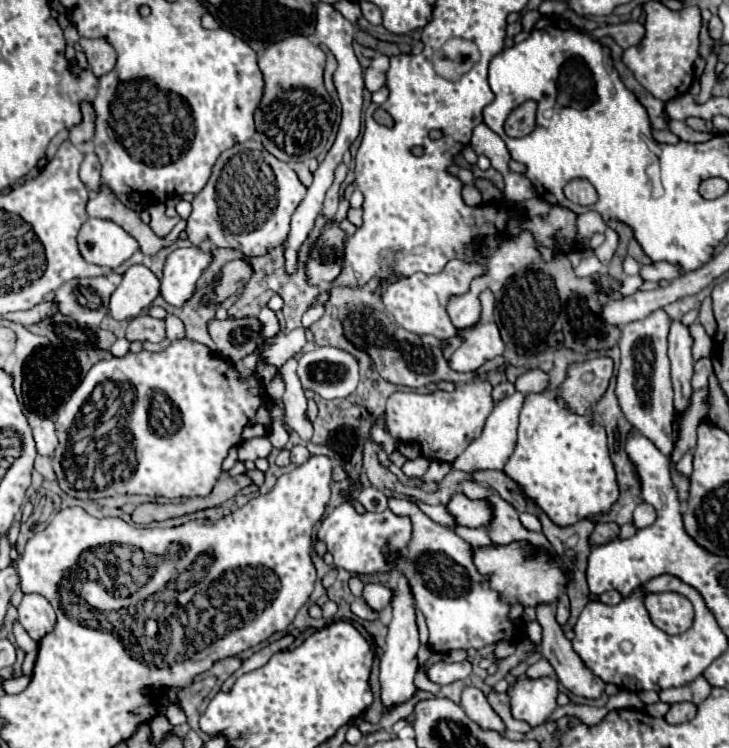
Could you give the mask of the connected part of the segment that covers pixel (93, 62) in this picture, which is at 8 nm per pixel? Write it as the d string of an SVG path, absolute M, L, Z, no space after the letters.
M81 38L81 46L95 76L103 76L113 70L117 62L117 52L105 38Z

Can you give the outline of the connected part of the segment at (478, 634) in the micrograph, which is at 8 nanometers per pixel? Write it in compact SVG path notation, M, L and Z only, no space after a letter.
M391 498L389 510L397 516L411 518L413 524L405 552L385 552L385 558L393 562L393 572L403 574L411 586L415 606L423 612L427 622L429 648L437 654L445 654L455 648L481 648L499 640L515 642L515 638L519 638L519 628L507 618L509 606L499 602L499 596L475 570L471 562L471 544L453 530L433 522L413 502Z

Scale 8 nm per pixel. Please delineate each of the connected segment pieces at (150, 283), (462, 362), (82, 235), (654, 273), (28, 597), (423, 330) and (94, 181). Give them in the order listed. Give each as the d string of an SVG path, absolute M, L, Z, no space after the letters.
M143 264L131 266L117 290L111 294L109 312L115 320L131 320L143 314L159 296L157 276Z
M495 322L475 324L473 328L459 330L459 338L463 340L463 344L453 352L449 360L449 366L453 370L475 370L485 360L491 360L505 350Z
M89 218L77 236L81 256L95 266L115 270L125 260L129 260L137 250L139 244L115 222Z
M655 262L651 266L643 266L641 268L641 276L643 280L655 280L655 282L661 282L661 280L675 280L683 274L681 266L679 264L671 264L671 262Z
M25 594L17 610L19 610L21 626L29 632L33 640L43 638L43 634L47 634L47 630L55 626L53 606L41 594Z
M451 260L443 274L413 274L411 278L403 278L399 282L393 282L385 288L383 292L383 304L389 316L393 316L393 320L403 326L409 332L415 334L431 334L435 338L451 338L457 334L457 328L451 324L451 320L447 318L445 312L445 304L449 296L455 294L465 294L469 290L471 278L475 278L475 274L483 274L483 268L477 264L465 264L461 260Z
M93 152L85 154L85 160L81 164L81 180L87 186L87 190L91 190L91 192L101 190L101 184L103 184L101 182L101 164Z

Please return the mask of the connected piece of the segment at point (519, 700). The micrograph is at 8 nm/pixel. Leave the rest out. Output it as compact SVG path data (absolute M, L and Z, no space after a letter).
M521 674L517 676L515 684L507 690L511 714L533 728L541 726L557 708L557 692L557 680L529 678Z

